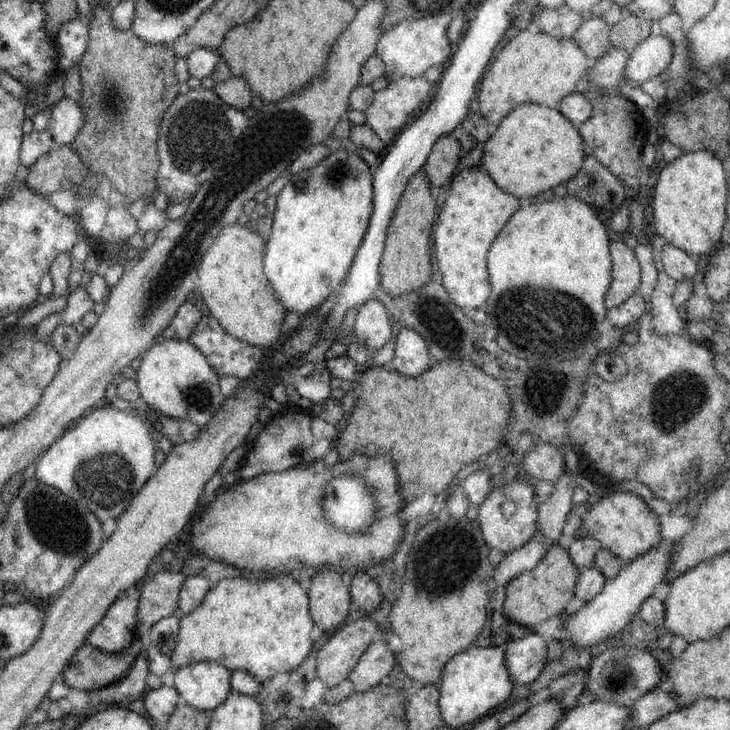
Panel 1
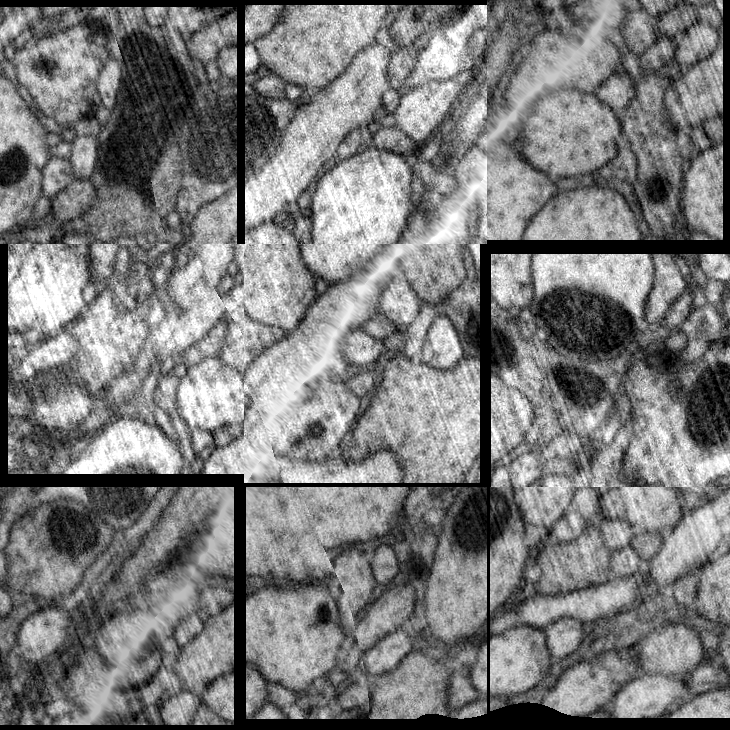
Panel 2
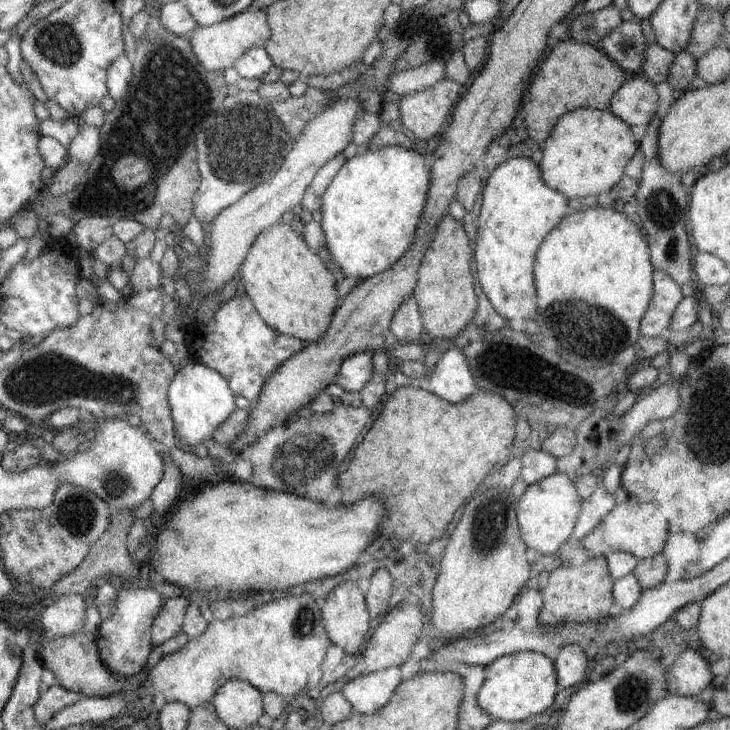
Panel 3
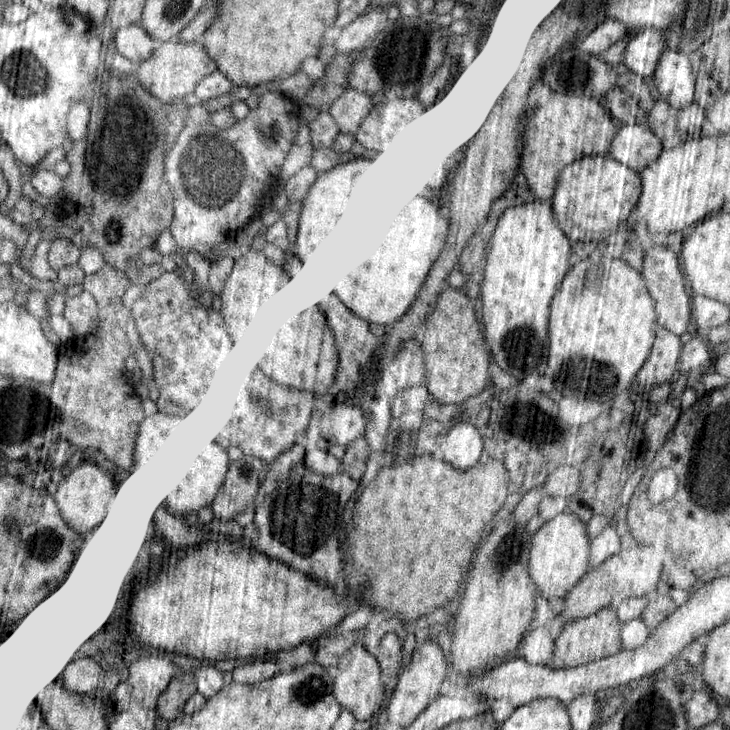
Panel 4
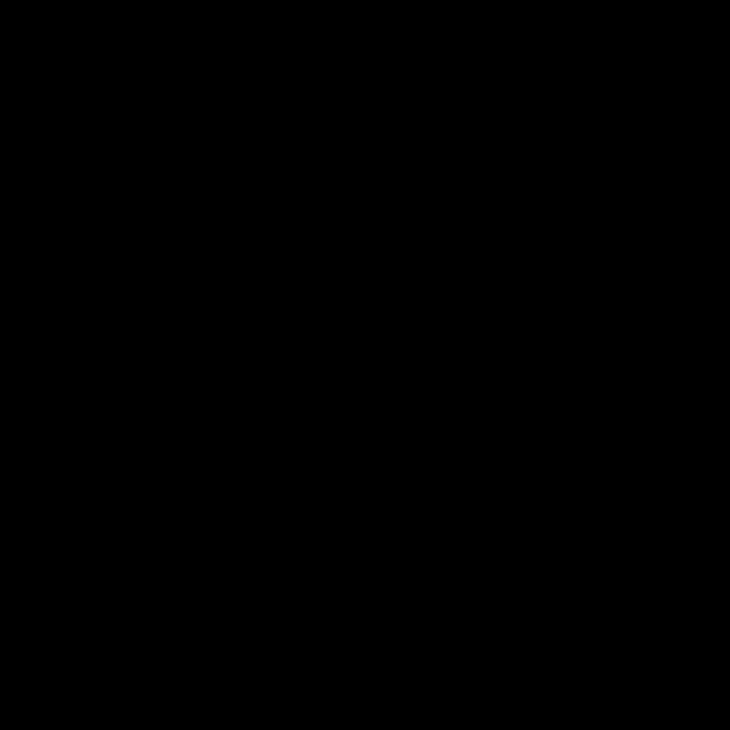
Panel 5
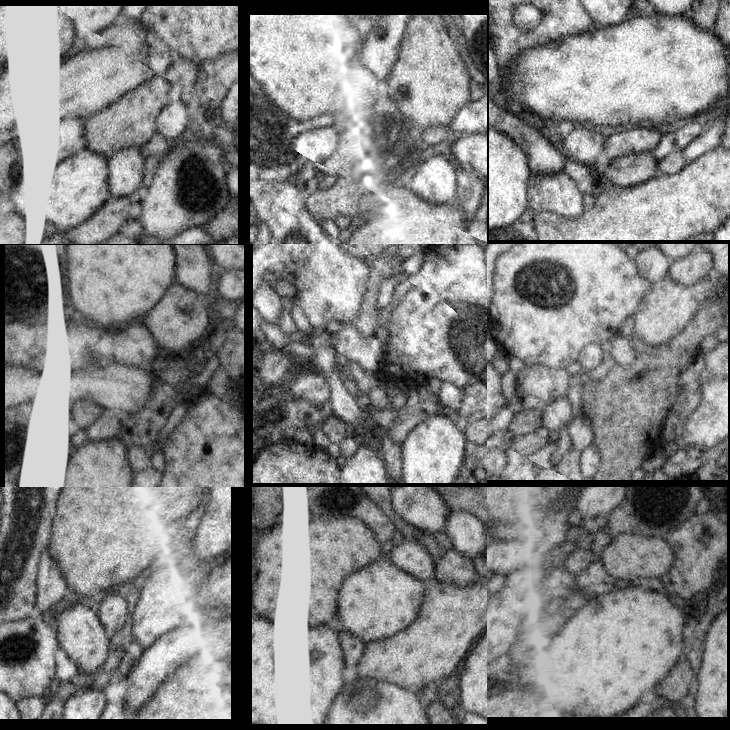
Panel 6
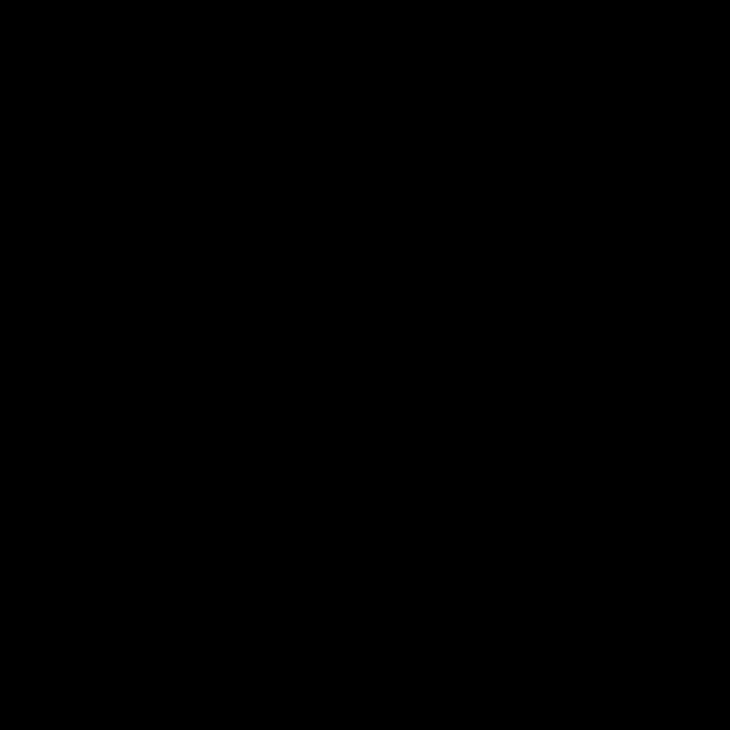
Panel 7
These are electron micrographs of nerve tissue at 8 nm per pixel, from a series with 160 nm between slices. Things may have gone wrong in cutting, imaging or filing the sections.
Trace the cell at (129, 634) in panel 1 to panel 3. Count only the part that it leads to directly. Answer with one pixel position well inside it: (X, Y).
(123, 641)

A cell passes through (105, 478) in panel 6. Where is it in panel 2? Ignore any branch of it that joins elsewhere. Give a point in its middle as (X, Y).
(544, 487)

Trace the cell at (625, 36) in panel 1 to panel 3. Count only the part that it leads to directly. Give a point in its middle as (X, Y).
(709, 25)

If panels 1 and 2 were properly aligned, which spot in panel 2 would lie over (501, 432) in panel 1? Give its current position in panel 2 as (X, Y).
(535, 433)

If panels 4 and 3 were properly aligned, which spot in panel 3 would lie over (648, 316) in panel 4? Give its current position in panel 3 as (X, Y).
(648, 269)

